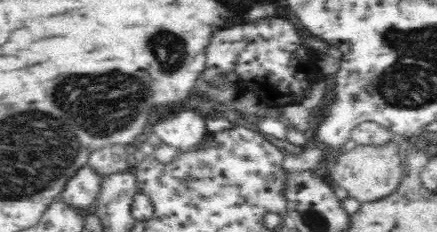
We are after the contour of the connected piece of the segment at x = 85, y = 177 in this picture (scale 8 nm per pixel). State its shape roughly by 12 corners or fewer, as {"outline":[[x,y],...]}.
{"outline":[[80,166],[62,188],[62,200],[78,211],[93,209],[101,175]]}

